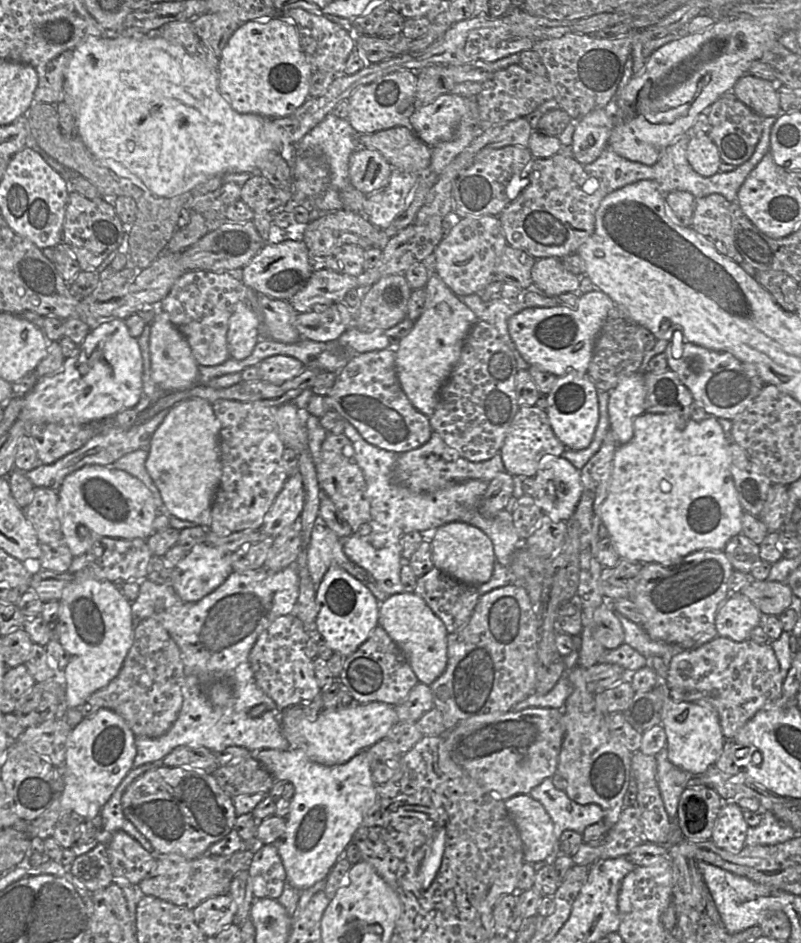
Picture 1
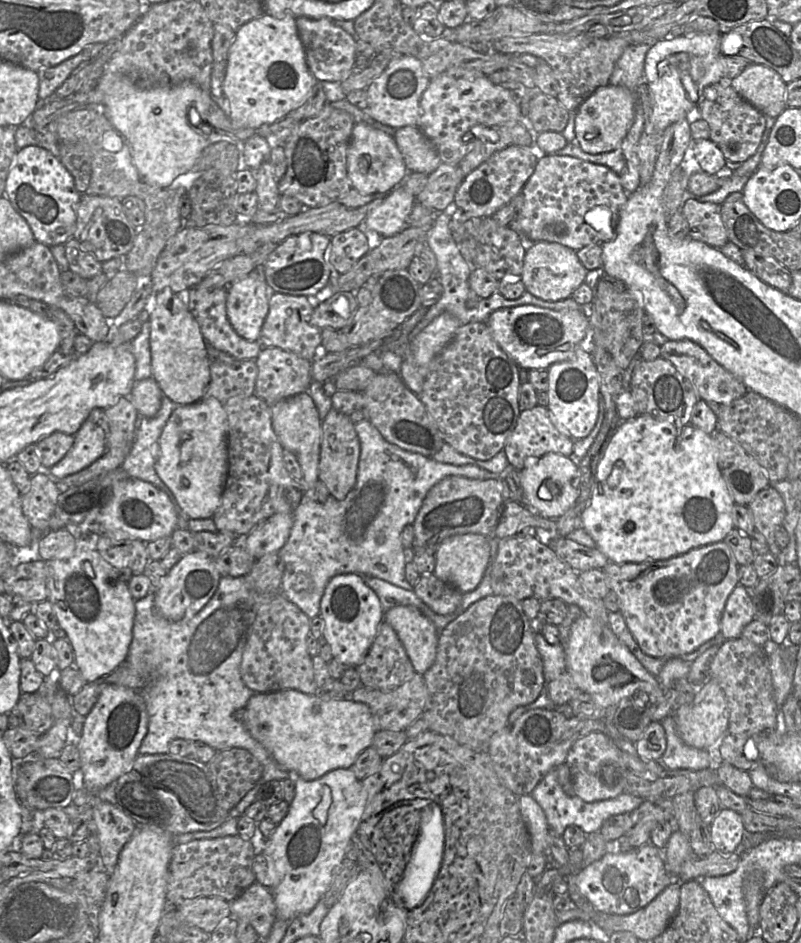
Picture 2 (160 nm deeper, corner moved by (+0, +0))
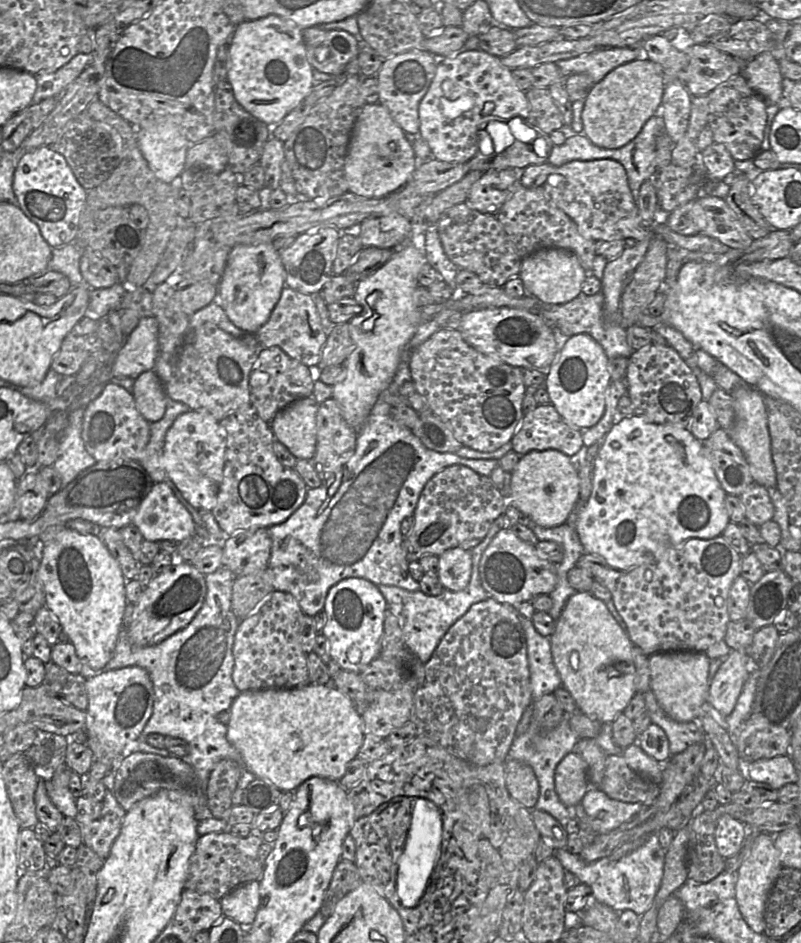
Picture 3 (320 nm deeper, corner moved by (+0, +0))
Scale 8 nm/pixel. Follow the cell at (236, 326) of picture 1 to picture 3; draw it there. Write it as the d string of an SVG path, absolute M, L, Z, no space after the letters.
M272 243L236 245L228 255L218 285L217 302L239 329L255 334L269 319L285 287L285 270Z

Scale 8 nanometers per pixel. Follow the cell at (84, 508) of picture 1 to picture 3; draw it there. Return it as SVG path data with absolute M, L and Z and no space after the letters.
M164 482L154 483L140 503L132 524L149 541L181 542L195 533L193 518Z

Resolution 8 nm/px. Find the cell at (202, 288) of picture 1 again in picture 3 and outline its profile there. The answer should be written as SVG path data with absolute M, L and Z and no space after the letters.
M287 286L282 289L279 301L267 322L255 334L246 333L237 338L249 348L257 348L258 351L260 348L279 347L289 357L314 369L320 361L322 349L327 341L313 295Z

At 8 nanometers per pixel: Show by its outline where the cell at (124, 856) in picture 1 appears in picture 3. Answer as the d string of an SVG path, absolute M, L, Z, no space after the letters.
M88 777L80 797L76 799L77 821L83 843L92 849L99 857L106 859L114 841L118 837L126 811L121 807L113 792L105 787L102 781L93 781Z

